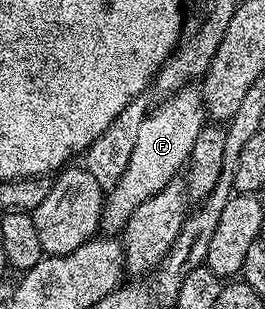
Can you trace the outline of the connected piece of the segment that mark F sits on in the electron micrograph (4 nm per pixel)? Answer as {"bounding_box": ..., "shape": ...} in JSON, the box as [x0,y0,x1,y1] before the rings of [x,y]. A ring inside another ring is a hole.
{"bounding_box":[100,86,207,237],"shape":[[[192,86],[174,91],[170,99],[162,99],[156,106],[154,111],[152,108],[145,116],[123,177],[119,177],[117,184],[106,194],[100,226],[106,236],[113,237],[124,231],[131,213],[135,213],[135,209],[139,209],[139,205],[143,205],[147,197],[155,197],[159,189],[163,189],[182,174],[195,145],[195,137],[199,137],[199,133],[207,126],[201,92]]]}

